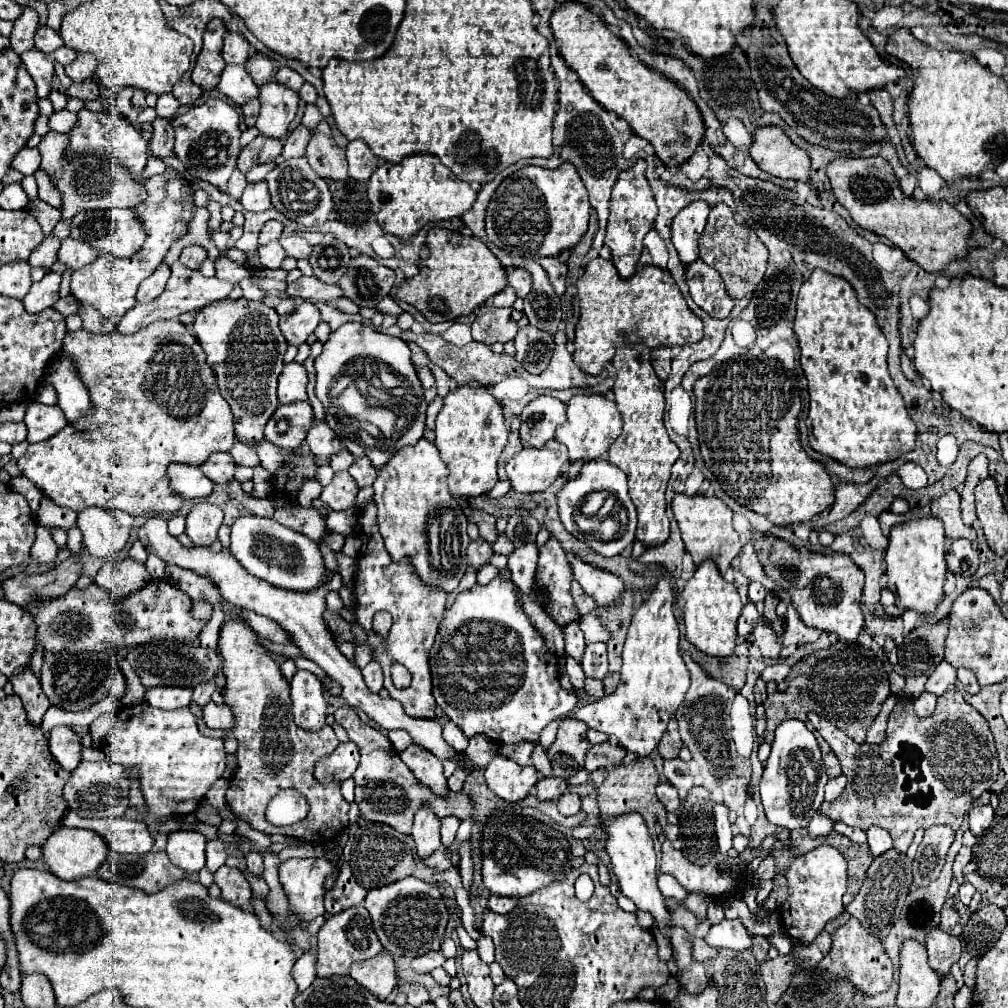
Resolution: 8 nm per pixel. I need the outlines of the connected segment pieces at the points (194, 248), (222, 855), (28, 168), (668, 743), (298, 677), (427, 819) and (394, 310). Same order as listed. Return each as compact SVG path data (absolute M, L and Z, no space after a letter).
M192 244L192 246L186 246L182 250L178 262L184 264L184 266L188 266L188 268L192 268L192 270L198 270L204 258L206 258L206 250L202 246L198 246L198 244Z
M220 840L216 842L208 842L206 846L206 868L214 874L224 862L226 862L226 852L224 852L224 846Z
M24 146L12 160L12 168L26 174L34 174L36 168L40 166L40 152L36 148L28 148Z
M672 718L668 722L668 730L664 732L660 744L658 744L658 750L660 750L660 756L662 758L678 758L678 752L682 748L682 740L680 740L680 734L678 734L678 726L676 726L676 720Z
M296 670L290 680L292 686L292 712L294 722L304 728L318 732L326 718L326 700L322 682L308 670Z
M422 804L416 812L412 838L416 842L416 850L420 858L426 858L440 846L440 818L434 814L430 804Z
M391 296L384 297L378 303L377 308L382 314L390 314L396 317L398 317L403 312L402 308Z

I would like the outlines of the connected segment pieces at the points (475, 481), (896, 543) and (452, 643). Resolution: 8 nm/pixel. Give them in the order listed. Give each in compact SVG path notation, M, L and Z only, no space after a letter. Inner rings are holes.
M466 384L450 390L444 396L444 406L438 412L434 432L440 458L450 470L446 478L450 494L454 498L476 498L490 492L498 482L496 466L508 440L508 428L504 424L502 408L488 388L480 384Z
M922 516L904 524L896 524L888 536L886 548L886 576L888 588L896 596L896 606L912 608L920 614L930 614L942 600L942 586L946 578L946 550L944 528L940 518Z
M494 578L490 584L476 584L468 592L460 592L454 604L446 610L438 628L436 642L430 650L430 672L434 698L442 712L468 736L484 734L496 742L516 744L522 740L538 742L540 732L556 718L576 706L576 696L560 686L556 658L546 648L538 630L530 624L524 610L518 606L516 584Z

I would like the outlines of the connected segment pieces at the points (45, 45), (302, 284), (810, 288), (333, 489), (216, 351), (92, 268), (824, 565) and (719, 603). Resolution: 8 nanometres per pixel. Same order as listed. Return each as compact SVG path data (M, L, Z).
M40 26L40 28L36 30L34 42L36 42L36 48L38 48L38 50L42 50L44 54L50 54L50 52L54 52L56 48L64 46L64 42L62 42L60 34L58 34L56 30L48 28L48 26Z
M300 276L296 282L288 284L286 292L292 298L304 298L304 300L320 300L320 302L328 302L332 298L340 298L342 290L334 284L324 284L320 282L316 276Z
M814 270L812 276L802 284L796 304L794 334L800 346L800 364L808 378L810 410L808 420L814 440L810 446L850 468L870 468L880 462L896 460L916 444L916 426L906 412L904 400L896 390L888 366L888 342L878 328L876 316L858 302L854 288L844 280L826 270Z
M336 472L334 480L322 490L320 500L332 510L348 510L356 504L358 486L348 472Z
M224 298L198 310L192 332L196 332L196 340L208 356L220 394L232 408L236 436L250 446L260 442L264 422L268 422L278 406L276 382L284 368L284 352L288 346L278 326L278 312L260 300Z
M168 168L164 174L152 176L152 178L144 180L142 184L144 184L148 196L144 202L140 202L138 206L132 206L130 210L140 218L140 222L146 230L144 246L136 254L132 254L130 258L124 258L124 260L104 254L94 260L92 264L76 270L72 276L72 294L76 296L76 300L80 304L94 306L112 324L118 324L122 320L122 316L130 308L134 308L134 304L136 304L134 296L136 296L138 284L144 278L148 278L162 264L170 246L186 234L188 224L194 218L196 206L192 202L192 188L186 182L186 178L182 178L176 170Z
M760 532L752 536L752 542L758 546L758 558L766 576L790 594L790 600L802 622L824 632L834 632L840 640L856 642L864 624L864 616L860 612L864 572L852 562L848 554L838 558L836 554L800 552L792 544Z
M706 560L696 568L696 574L684 584L680 596L684 598L684 624L688 642L708 656L730 656L736 646L736 622L742 610L742 600L734 584L726 582L720 576L712 560Z

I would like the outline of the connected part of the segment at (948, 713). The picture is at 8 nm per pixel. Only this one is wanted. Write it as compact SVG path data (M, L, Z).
M948 690L942 696L938 696L934 714L926 718L916 716L910 698L900 698L890 714L886 740L882 744L856 744L840 728L836 728L816 712L808 712L808 720L830 744L830 748L842 764L842 774L846 774L848 778L844 792L832 802L822 802L820 812L834 822L844 822L848 826L856 826L862 830L870 826L880 826L888 830L894 840L894 850L902 854L906 854L918 828L926 830L934 824L950 824L954 830L958 830L972 802L984 790L988 790L998 776L998 754L988 722L974 706L970 706L964 700L964 696L958 690Z

